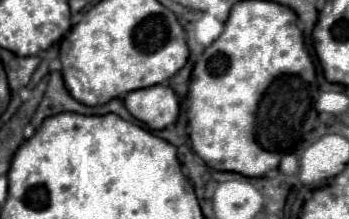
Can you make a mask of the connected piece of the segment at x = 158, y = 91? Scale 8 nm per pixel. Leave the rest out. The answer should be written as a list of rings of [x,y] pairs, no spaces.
[[[152,85],[130,91],[124,97],[124,103],[132,117],[148,125],[152,131],[166,129],[178,117],[176,93],[166,85]]]

